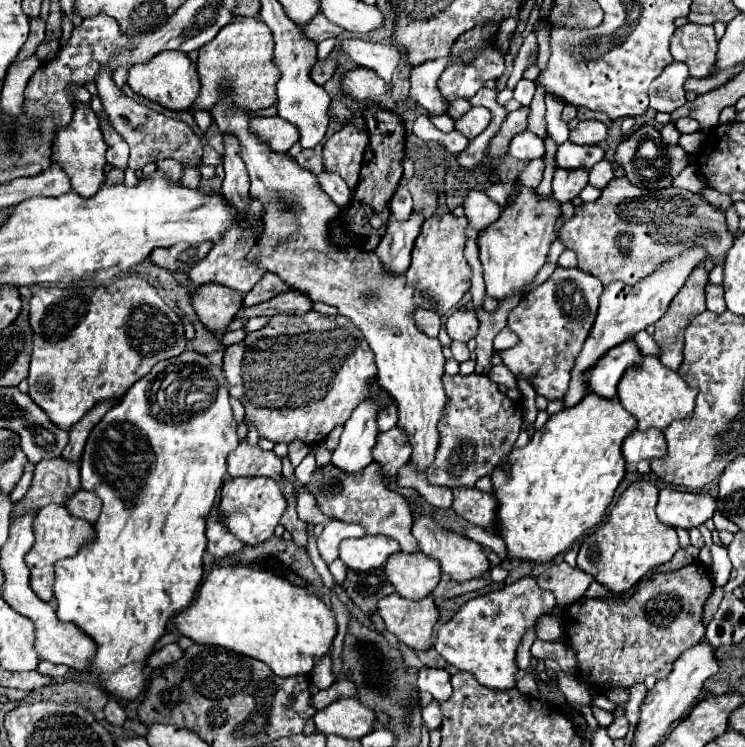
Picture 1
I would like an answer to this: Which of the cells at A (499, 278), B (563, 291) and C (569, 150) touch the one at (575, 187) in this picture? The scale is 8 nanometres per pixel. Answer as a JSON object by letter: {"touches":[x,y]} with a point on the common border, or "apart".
{"A":{"touches":[556,200]},"B":"apart","C":{"touches":[574,169]}}

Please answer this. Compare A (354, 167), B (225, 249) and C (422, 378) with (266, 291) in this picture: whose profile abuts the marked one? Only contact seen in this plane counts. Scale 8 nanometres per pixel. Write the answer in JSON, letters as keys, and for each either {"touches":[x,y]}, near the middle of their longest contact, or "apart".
{"A":"apart","B":{"touches":[255,284]},"C":{"touches":[281,278]}}

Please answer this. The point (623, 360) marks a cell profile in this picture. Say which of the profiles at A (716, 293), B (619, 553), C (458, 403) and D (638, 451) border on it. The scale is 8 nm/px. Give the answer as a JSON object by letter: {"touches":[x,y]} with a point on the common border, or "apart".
{"A":"apart","B":{"touches":[599,524]},"C":{"touches":[504,466]},"D":{"touches":[622,445]}}

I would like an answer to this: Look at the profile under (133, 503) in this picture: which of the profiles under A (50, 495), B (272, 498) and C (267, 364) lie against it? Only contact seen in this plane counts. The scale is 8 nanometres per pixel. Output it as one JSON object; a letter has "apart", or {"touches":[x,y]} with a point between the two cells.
{"A":{"touches":[79,475]},"B":{"touches":[219,490]},"C":{"touches":[226,381]}}

